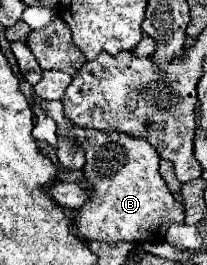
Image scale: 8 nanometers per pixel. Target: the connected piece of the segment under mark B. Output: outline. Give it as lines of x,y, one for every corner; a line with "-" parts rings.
32,91
34,103
58,125
60,139
72,139
84,149
86,165
84,177
92,187
92,199
84,203
84,207
74,209
74,221
78,227
78,235
84,239
96,239
104,243
118,241
164,241
166,229
172,223
184,223
184,207
172,197
164,179
158,173
156,149
140,137
124,135
120,131
96,131
76,127
64,115
62,101
44,101

